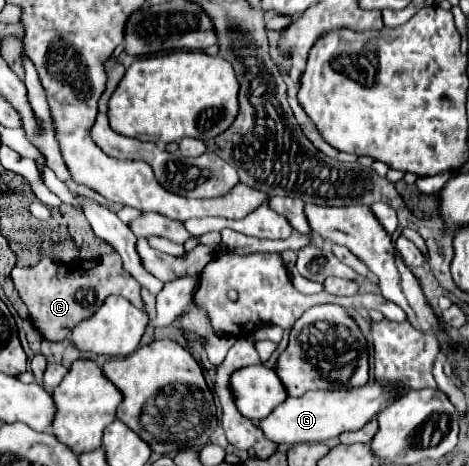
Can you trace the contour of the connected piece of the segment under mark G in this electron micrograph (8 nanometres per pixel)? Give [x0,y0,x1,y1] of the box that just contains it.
[255,380,393,444]

